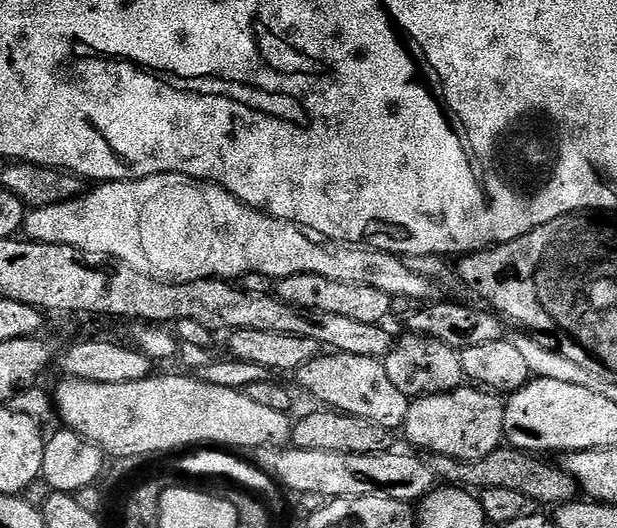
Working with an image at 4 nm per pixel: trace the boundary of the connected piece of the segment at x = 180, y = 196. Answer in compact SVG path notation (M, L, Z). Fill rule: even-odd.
M168 172L142 180L110 180L92 188L95 189L76 196L74 200L64 200L55 206L26 211L24 239L33 240L37 244L66 244L75 250L109 256L112 260L123 262L151 278L163 281L164 284L190 284L200 280L233 282L252 272L271 276L274 281L287 278L291 274L319 274L323 278L331 278L331 282L375 286L375 290L383 290L398 301L433 302L438 299L438 285L428 276L411 270L409 263L402 257L370 248L364 243L344 244L342 240L318 238L295 222L280 220L247 206L226 188L210 184L208 180Z

